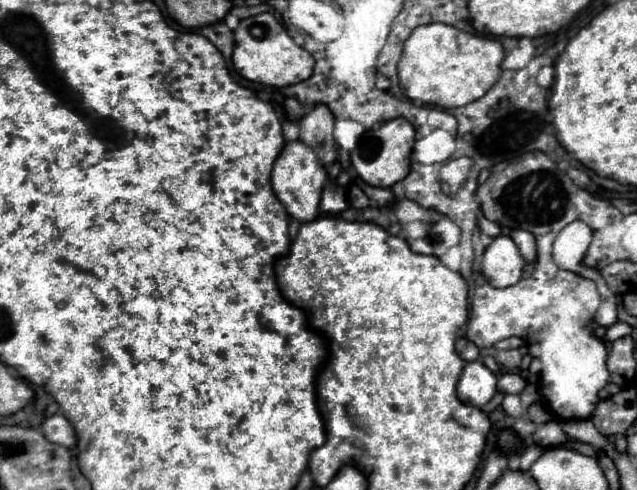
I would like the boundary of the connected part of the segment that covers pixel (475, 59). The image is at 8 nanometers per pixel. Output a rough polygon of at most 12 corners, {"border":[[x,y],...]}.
{"border":[[415,27],[399,59],[411,101],[463,107],[501,77],[503,45]]}

